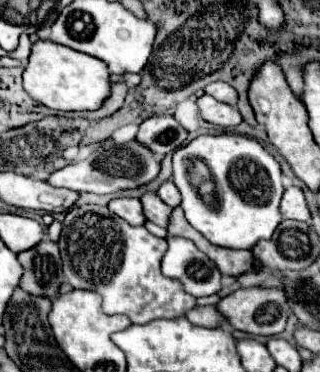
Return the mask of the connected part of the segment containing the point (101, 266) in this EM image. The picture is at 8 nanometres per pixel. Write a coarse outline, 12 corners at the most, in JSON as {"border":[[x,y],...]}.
{"border":[[66,212],[72,288],[132,324],[196,308],[160,272],[166,238],[118,216]]}

